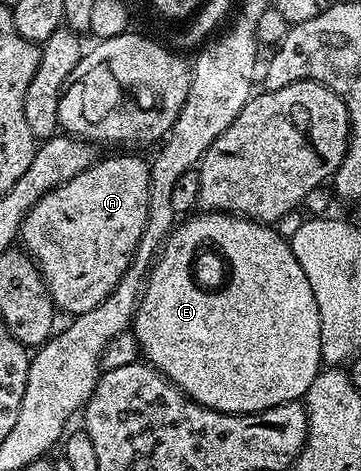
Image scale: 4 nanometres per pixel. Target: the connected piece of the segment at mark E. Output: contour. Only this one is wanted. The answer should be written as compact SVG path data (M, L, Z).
M203 210L183 219L186 220L183 223L181 220L162 244L162 249L158 252L153 267L150 268L146 288L134 314L132 332L138 340L145 362L174 382L182 390L185 398L213 411L223 411L229 415L251 415L257 411L272 409L281 403L301 400L323 366L320 341L322 322L316 309L316 297L312 297L312 285L308 285L308 277L304 277L304 269L300 269L300 261L296 261L296 253L292 253L289 242L282 239L273 226L260 223L256 219L247 219L244 215Z

